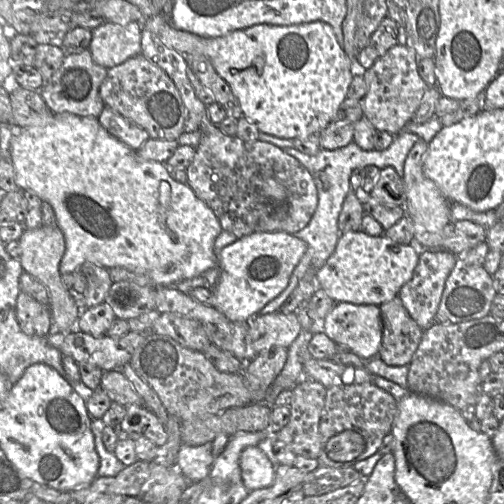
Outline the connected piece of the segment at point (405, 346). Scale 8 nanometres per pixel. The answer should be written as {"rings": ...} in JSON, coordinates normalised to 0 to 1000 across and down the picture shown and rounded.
{"rings":[[[786,587],[754,605],[758,677],[748,708],[772,726],[812,724],[841,655],[817,633]]]}

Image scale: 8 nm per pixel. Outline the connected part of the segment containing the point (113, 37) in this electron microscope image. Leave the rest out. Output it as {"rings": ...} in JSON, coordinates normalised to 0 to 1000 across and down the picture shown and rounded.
{"rings":[[[262,42],[248,50],[206,44],[183,60],[175,99],[185,121],[216,137],[278,109],[282,60],[276,44]]]}

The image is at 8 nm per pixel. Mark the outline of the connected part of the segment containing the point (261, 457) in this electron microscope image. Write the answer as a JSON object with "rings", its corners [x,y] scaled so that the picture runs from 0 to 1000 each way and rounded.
{"rings":[[[512,885],[488,887],[476,903],[474,921],[482,960],[494,974],[542,960],[548,925]]]}

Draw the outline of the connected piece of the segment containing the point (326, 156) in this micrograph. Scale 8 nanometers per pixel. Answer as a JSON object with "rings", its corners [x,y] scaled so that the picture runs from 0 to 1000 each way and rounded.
{"rings":[[[800,258],[784,270],[774,292],[760,300],[748,300],[744,296],[736,300],[718,298],[700,280],[688,290],[673,296],[637,296],[627,308],[619,310],[601,306],[583,294],[562,296],[569,306],[591,317],[617,345],[629,375],[631,405],[611,446],[583,464],[587,470],[609,482],[609,498],[583,534],[569,569],[548,591],[528,603],[512,621],[514,625],[550,619],[591,567],[591,562],[605,548],[609,538],[633,536],[661,504],[675,470],[671,431],[681,401],[690,385],[698,381],[692,357],[700,337],[722,333],[732,327],[742,327],[756,337],[766,331],[778,331],[798,351],[804,315],[831,276],[829,268]]]}

